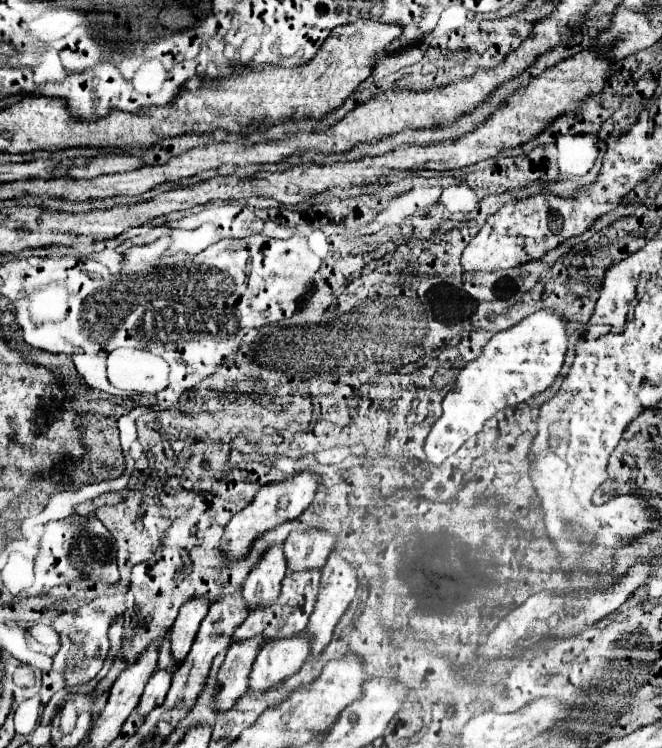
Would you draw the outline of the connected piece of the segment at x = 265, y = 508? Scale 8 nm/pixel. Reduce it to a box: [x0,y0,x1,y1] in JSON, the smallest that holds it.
[222,469,320,559]

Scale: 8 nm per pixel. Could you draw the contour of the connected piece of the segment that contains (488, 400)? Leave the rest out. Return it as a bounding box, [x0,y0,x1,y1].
[424,307,568,467]

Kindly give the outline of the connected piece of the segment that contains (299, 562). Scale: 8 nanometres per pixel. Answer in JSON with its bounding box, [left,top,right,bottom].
[284,529,336,571]

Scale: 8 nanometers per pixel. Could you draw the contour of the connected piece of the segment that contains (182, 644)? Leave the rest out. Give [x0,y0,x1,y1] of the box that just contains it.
[172,595,210,661]

